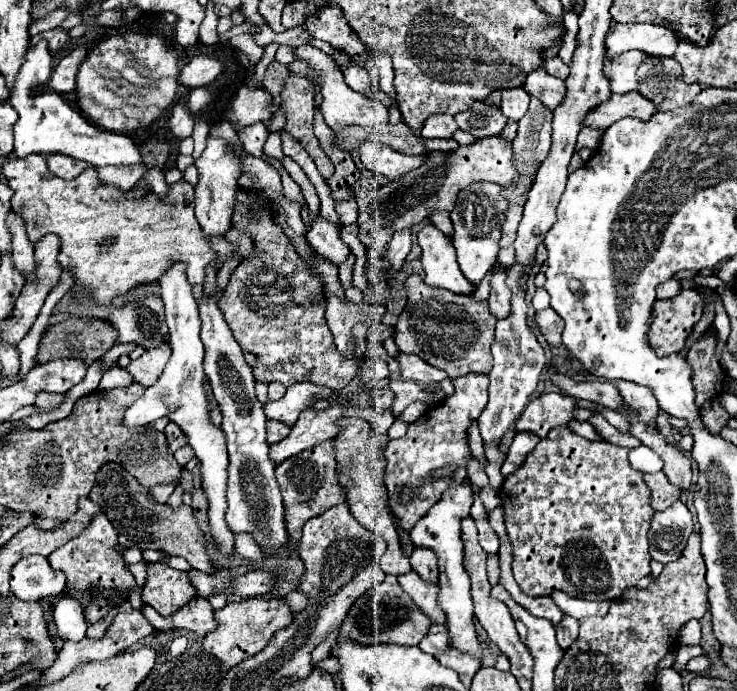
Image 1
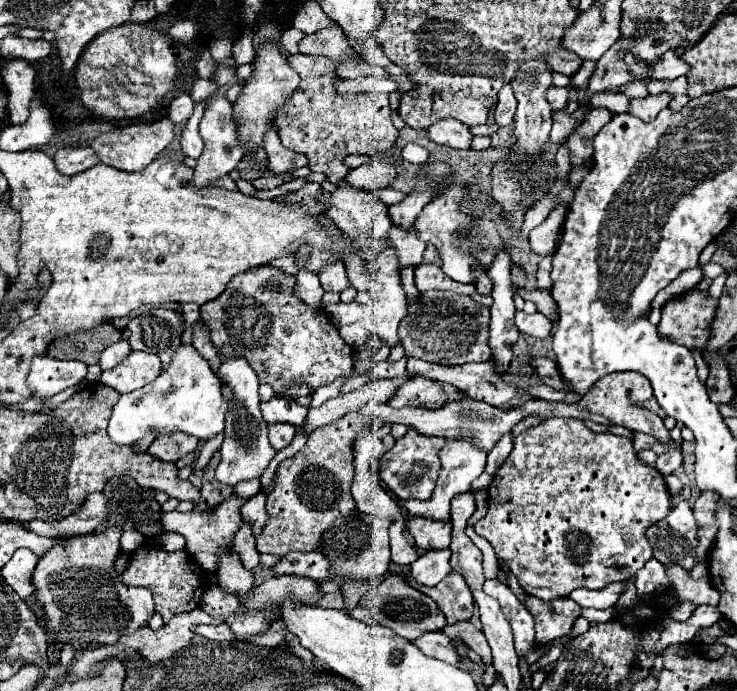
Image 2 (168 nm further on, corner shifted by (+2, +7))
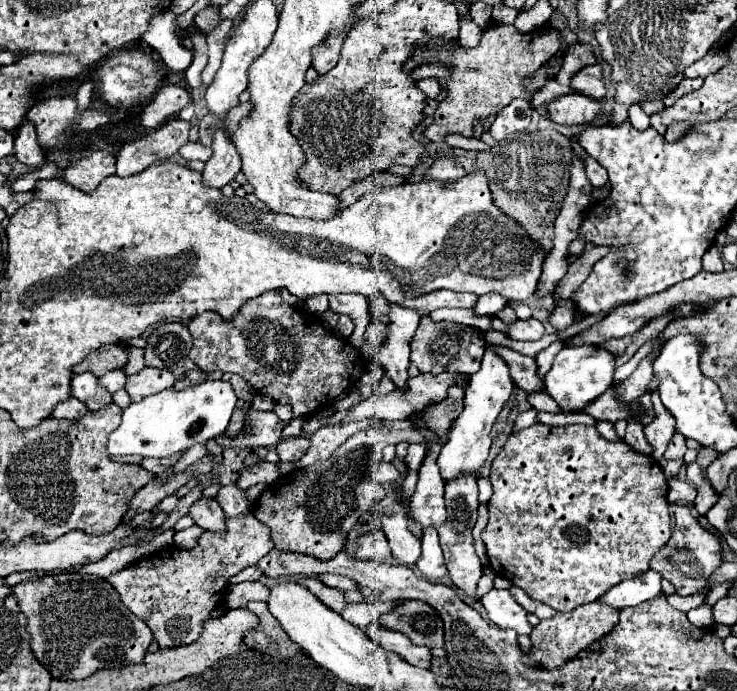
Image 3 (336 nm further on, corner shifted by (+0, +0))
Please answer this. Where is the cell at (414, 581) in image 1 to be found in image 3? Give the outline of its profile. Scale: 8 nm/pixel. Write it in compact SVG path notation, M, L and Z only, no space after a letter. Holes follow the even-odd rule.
M425 528L423 530L421 556L417 560L417 570L427 578L447 576L447 568L445 568L445 562L443 562L443 552L441 552L435 528Z

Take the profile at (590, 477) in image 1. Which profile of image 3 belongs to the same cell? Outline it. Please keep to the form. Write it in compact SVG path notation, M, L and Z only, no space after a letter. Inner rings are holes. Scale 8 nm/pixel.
M537 422L537 424L533 424L533 426L525 428L525 430L519 430L519 432L511 434L507 438L503 450L499 452L499 456L491 462L489 480L491 480L491 486L493 486L493 496L487 502L489 524L483 530L483 534L481 534L481 538L485 542L485 548L487 548L489 566L499 576L511 580L515 586L527 586L527 594L533 600L543 602L543 604L547 604L547 606L551 606L553 610L559 610L559 612L571 612L577 606L595 602L609 588L617 586L621 580L635 578L635 576L641 576L641 572L647 572L651 556L671 536L671 518L669 518L669 502L667 502L667 480L665 480L665 474L663 474L661 466L657 464L657 460L653 460L651 456L635 452L623 440L621 442L605 440L597 432L597 428L593 428L593 426L583 426L583 424L575 424L575 426L547 426L547 424Z

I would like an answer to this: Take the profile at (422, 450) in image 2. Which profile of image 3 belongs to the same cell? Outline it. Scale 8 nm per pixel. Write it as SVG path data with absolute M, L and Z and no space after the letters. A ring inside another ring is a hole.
M409 444L409 446L407 446L406 462L409 468L419 470L423 458L425 458L425 446L423 446L423 444Z

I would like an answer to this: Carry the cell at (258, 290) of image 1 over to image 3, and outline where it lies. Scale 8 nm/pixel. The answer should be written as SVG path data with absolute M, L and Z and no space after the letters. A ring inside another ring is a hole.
M265 292L265 294L261 294L261 296L253 298L253 300L249 300L249 302L245 304L245 308L241 308L241 312L239 312L231 322L221 320L221 316L217 316L215 312L199 314L199 316L195 316L193 322L189 322L189 332L191 332L191 336L193 336L193 348L191 348L191 354L189 354L189 356L195 360L195 364L197 364L203 372L215 372L215 370L221 370L221 372L233 372L233 374L239 374L241 378L245 378L245 380L257 390L257 394L261 394L261 396L269 396L269 398L273 398L273 400L279 402L279 404L289 404L289 406L293 408L293 416L299 416L299 418L303 418L303 416L307 416L307 414L315 414L315 412L319 412L319 410L331 406L331 404L339 398L339 394L345 392L345 390L349 390L349 388L353 388L353 386L359 382L361 374L363 374L363 370L359 368L359 350L353 348L353 346L349 344L347 338L341 340L341 338L333 336L333 332L331 332L327 326L323 328L321 322L309 322L305 314L297 314L295 308L291 308L291 306L283 306L283 298L281 298L279 292Z

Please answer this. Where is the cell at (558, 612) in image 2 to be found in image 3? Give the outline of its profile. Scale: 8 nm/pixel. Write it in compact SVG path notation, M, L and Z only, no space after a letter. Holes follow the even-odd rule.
M513 585L509 590L527 612L533 613L543 620L539 626L533 628L533 632L529 636L531 638L531 650L529 650L527 658L523 658L523 662L531 668L545 668L545 670L561 668L565 662L575 658L581 650L589 648L595 640L605 636L619 622L619 610L605 604L605 602L585 604L581 608L575 608L573 612L563 614L563 612L557 612L546 604L533 600L517 586Z

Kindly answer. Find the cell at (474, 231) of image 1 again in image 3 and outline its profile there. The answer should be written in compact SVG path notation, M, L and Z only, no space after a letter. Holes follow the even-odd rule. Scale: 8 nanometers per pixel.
M487 294L485 298L477 298L477 304L473 306L473 312L477 316L493 316L495 312L499 312L501 308L505 308L507 300L503 296L497 294Z

